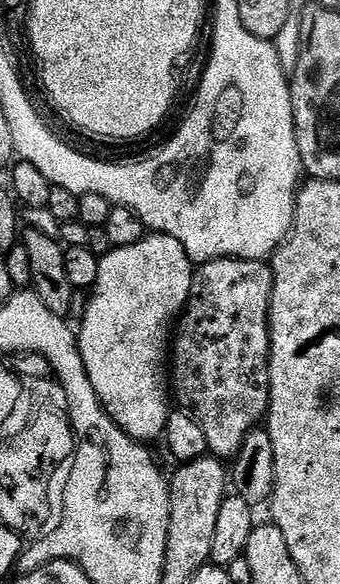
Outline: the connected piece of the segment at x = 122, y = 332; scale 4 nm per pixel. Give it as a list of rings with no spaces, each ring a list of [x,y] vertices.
[[[158,233],[148,234],[137,241],[137,245],[117,247],[108,252],[99,260],[96,283],[89,295],[91,300],[87,303],[87,312],[83,315],[83,328],[77,331],[79,355],[107,416],[136,441],[155,439],[158,435],[160,438],[169,426],[169,379],[163,376],[163,362],[169,359],[173,324],[182,316],[187,298],[191,296],[193,260],[172,235]]]

